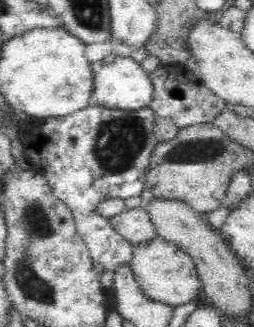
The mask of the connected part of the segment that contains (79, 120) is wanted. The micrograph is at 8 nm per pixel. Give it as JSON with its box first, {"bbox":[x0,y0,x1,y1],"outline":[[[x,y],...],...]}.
{"bbox":[22,102,159,272],"outline":[[[93,102],[82,110],[63,117],[41,119],[41,123],[22,138],[24,154],[30,161],[32,170],[42,174],[48,180],[52,193],[68,206],[75,219],[76,230],[87,245],[91,258],[102,264],[108,272],[116,272],[122,266],[129,266],[137,246],[116,231],[111,226],[110,219],[97,212],[97,207],[104,199],[124,200],[142,194],[147,173],[150,171],[150,158],[159,143],[154,134],[155,117],[155,112],[150,107],[129,111],[112,110]]]}

